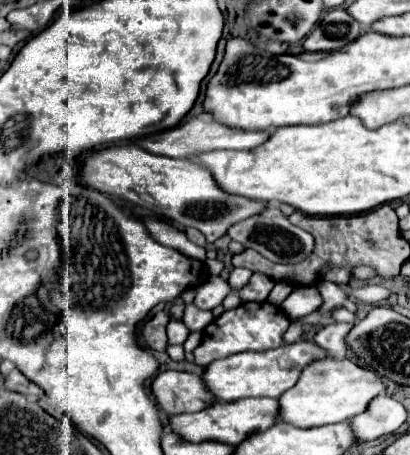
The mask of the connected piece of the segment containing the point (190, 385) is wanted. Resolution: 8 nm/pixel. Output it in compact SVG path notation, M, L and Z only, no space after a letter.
M162 371L156 373L150 385L150 393L156 405L168 415L194 413L212 405L212 395L194 373Z

